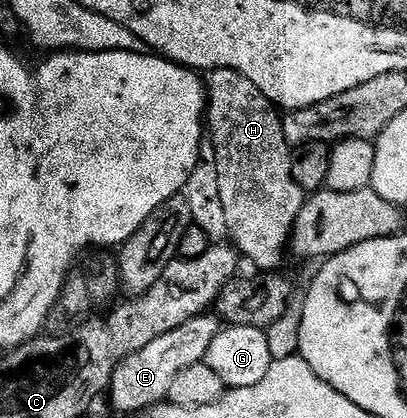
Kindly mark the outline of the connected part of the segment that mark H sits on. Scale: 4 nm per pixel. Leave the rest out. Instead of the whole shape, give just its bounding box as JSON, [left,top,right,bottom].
[207,68,307,270]

